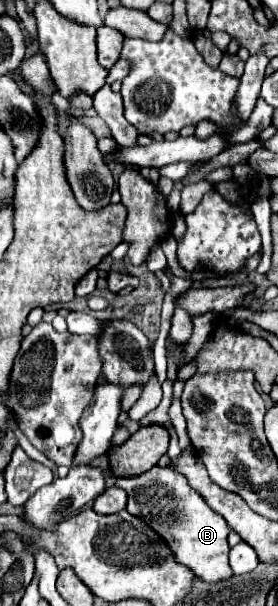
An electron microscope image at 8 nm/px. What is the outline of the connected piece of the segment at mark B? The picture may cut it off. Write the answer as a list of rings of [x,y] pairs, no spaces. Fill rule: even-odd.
[[[152,467],[138,477],[116,479],[116,485],[128,493],[126,511],[150,523],[152,531],[162,535],[164,543],[174,551],[174,559],[184,567],[190,567],[194,575],[206,583],[218,583],[232,577],[228,565],[228,533],[230,527],[208,503],[186,483],[186,479],[170,467]]]

